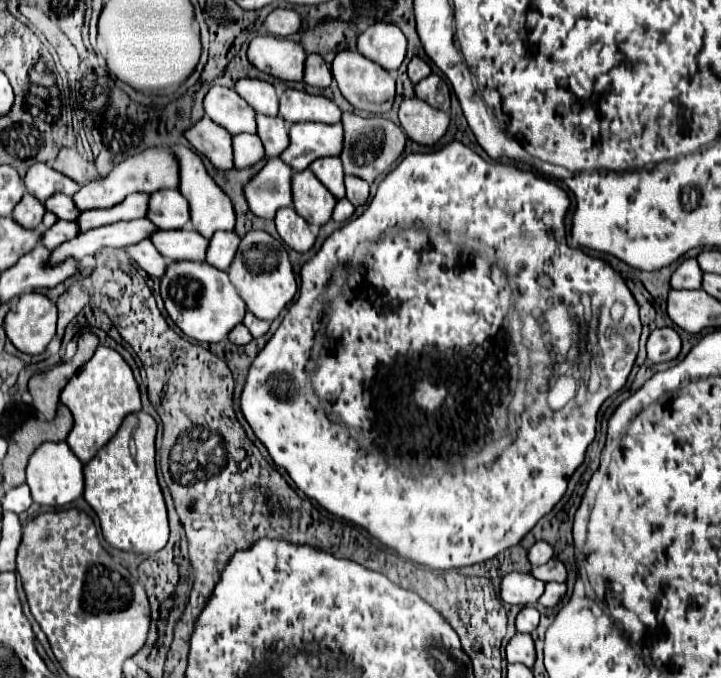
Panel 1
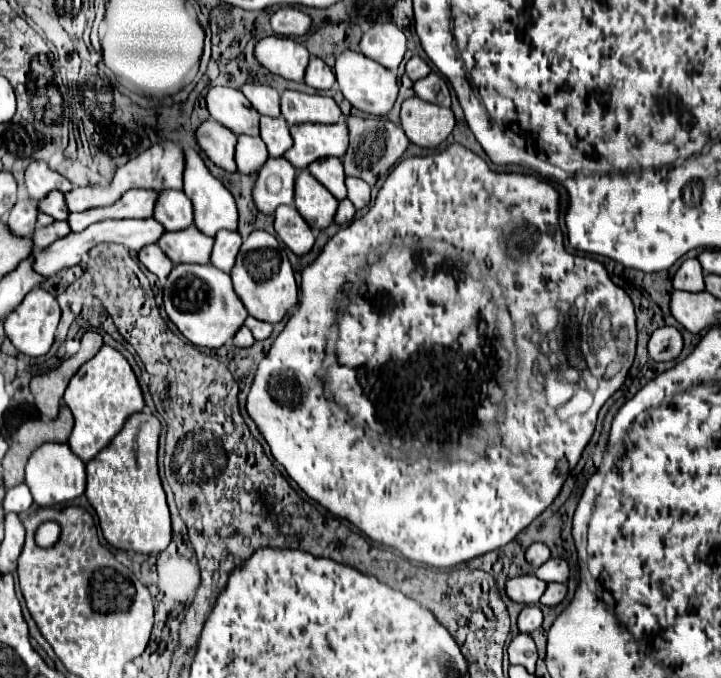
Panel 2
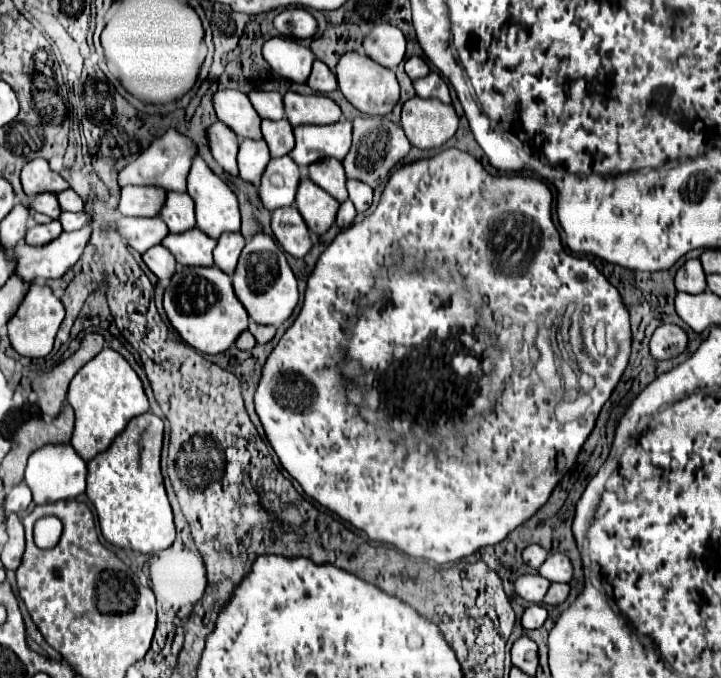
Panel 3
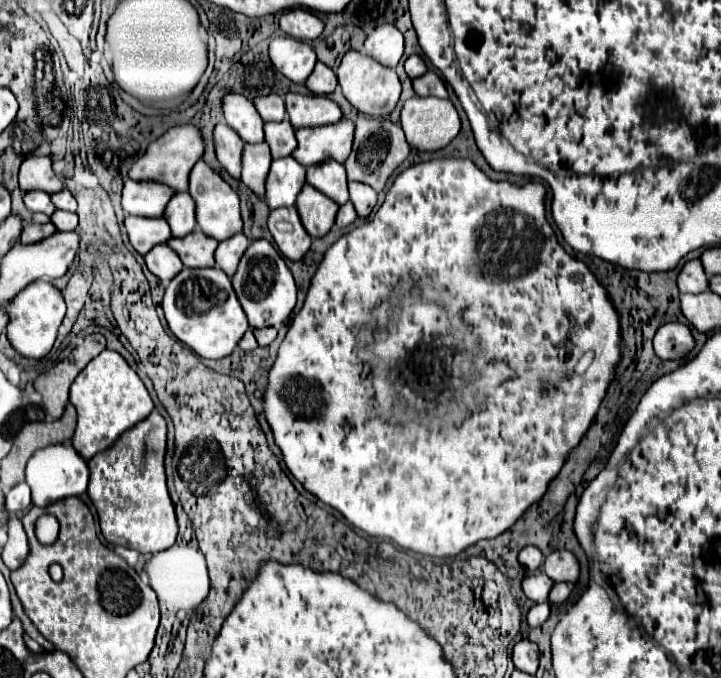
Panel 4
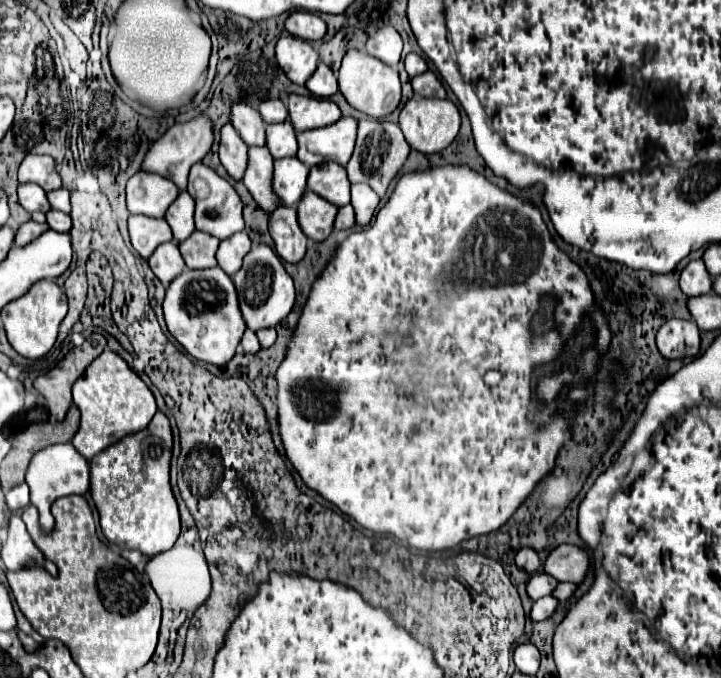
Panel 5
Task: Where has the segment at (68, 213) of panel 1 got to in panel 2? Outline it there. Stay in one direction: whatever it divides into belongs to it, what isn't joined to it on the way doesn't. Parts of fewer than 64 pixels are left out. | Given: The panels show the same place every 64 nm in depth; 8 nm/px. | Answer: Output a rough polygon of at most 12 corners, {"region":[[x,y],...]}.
{"region":[[50,192],[38,210],[54,220],[66,220],[68,210],[62,192]]}

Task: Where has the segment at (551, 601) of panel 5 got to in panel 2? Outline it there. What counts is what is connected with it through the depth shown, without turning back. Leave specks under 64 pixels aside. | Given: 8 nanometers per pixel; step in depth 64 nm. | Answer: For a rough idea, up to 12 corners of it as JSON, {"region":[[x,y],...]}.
{"region":[[532,604],[518,616],[520,632],[538,630],[544,620],[542,610]]}

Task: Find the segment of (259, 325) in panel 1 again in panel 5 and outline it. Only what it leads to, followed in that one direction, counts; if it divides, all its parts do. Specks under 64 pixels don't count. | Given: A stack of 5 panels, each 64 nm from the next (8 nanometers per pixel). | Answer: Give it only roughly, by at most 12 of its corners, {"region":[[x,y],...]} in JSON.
{"region":[[274,328],[258,330],[262,348],[270,348],[276,342]]}

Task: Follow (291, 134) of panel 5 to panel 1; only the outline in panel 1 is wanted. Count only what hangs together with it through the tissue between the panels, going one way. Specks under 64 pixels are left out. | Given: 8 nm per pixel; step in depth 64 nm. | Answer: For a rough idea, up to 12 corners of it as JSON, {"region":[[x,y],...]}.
{"region":[[258,114],[258,136],[266,158],[290,144],[284,120]]}

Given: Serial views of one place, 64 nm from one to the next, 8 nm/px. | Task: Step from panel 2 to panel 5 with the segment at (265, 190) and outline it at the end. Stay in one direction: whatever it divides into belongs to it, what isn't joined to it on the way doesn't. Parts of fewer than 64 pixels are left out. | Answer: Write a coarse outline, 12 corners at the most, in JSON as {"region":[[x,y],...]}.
{"region":[[298,158],[274,162],[274,192],[294,208],[306,192],[308,166]]}

